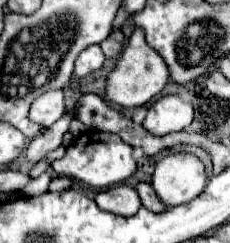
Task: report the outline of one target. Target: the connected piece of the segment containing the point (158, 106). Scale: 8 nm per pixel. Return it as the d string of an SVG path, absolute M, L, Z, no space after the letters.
M163 96L149 106L143 126L155 136L163 136L169 132L181 132L191 122L193 122L191 102L185 102L179 96Z

